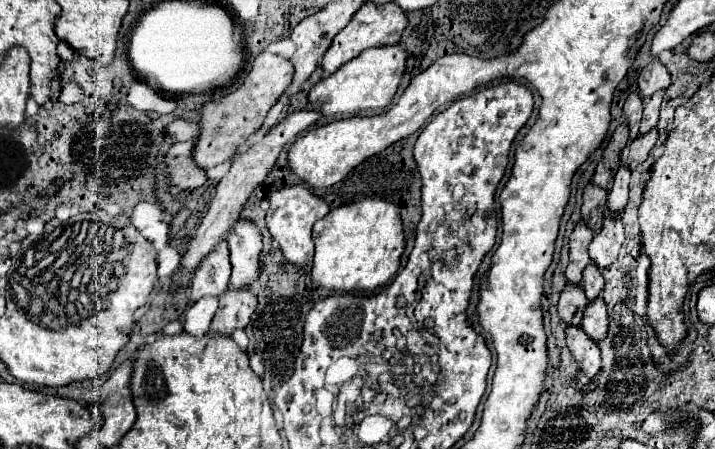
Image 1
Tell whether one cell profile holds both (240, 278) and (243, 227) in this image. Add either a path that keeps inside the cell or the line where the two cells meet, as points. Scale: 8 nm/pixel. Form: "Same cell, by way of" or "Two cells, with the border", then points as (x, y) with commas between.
Same cell, by way of (241, 277)

